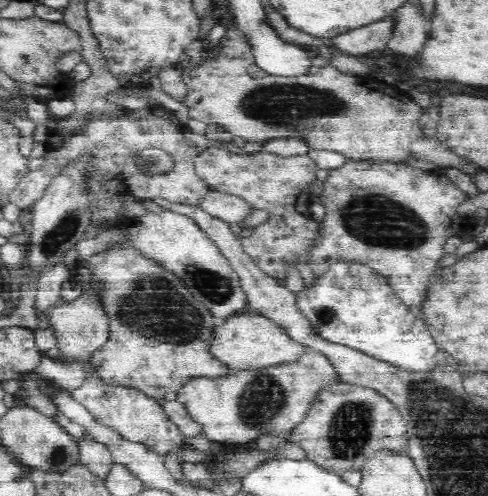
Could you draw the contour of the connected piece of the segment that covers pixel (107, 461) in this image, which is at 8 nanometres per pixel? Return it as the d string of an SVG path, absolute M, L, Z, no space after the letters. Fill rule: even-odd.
M91 434L84 435L77 440L79 448L78 462L88 465L92 472L104 477L110 471L113 464L113 456L107 445L93 439Z

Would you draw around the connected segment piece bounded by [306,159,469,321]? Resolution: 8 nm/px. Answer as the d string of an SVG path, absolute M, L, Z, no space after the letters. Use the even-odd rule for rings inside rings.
M347 159L342 164L337 165L336 168L327 169L328 176L327 181L323 183L323 191L320 194L320 206L324 207L326 211L324 222L316 228L313 238L313 246L310 248L306 254L307 263L313 272L321 272L322 269L326 268L332 260L364 260L364 264L372 264L372 268L376 268L378 272L384 272L384 277L391 288L394 290L394 293L402 300L406 307L410 308L410 312L416 314L418 318L423 320L421 313L422 300L426 295L427 284L429 282L428 276L431 276L434 270L438 268L437 261L440 260L445 252L445 242L446 238L452 233L457 233L459 231L467 231L469 226L469 221L464 217L456 213L456 208L461 202L466 199L466 195L458 189L458 187L449 179L446 178L446 175L441 174L440 171L424 171L420 168L415 168L414 166L409 165L408 163L374 163L371 161L357 160L357 159ZM354 172L362 172L360 176L364 176L364 172L380 172L378 176L382 178L382 182L378 184L366 184L366 186L358 186L360 184L360 178L352 178Z

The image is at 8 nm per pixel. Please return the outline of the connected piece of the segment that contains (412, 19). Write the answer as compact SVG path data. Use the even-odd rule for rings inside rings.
M410 2L400 7L394 15L399 17L398 26L385 48L394 54L416 58L422 54L429 40L428 24L424 15Z

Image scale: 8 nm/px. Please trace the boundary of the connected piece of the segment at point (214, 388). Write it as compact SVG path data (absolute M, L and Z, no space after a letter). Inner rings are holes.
M305 347L292 361L260 368L229 368L224 376L191 378L177 392L177 400L204 427L202 436L210 441L247 443L264 434L288 434L304 420L313 394L322 384L329 384L336 374L336 369L320 352Z

